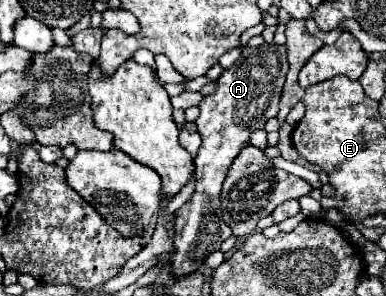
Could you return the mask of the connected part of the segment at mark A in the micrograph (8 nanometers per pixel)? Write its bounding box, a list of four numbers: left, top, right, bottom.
[170,46,288,276]

